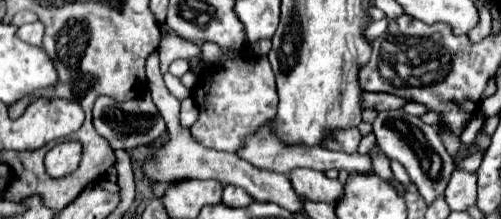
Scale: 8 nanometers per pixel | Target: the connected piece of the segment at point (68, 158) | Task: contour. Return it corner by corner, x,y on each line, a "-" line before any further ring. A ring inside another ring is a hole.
61,142
53,146
45,156
45,170
49,176
65,176
77,170
81,160
81,144
79,142

